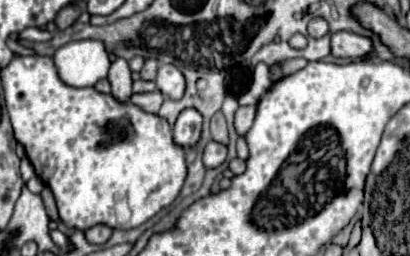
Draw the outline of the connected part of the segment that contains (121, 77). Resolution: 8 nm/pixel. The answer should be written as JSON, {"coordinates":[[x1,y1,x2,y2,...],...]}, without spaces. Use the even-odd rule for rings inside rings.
{"coordinates":[[114,60,110,74,108,74,110,86,112,86,112,96,118,102,128,102,132,96,132,78,130,78,130,68,126,60]]}

